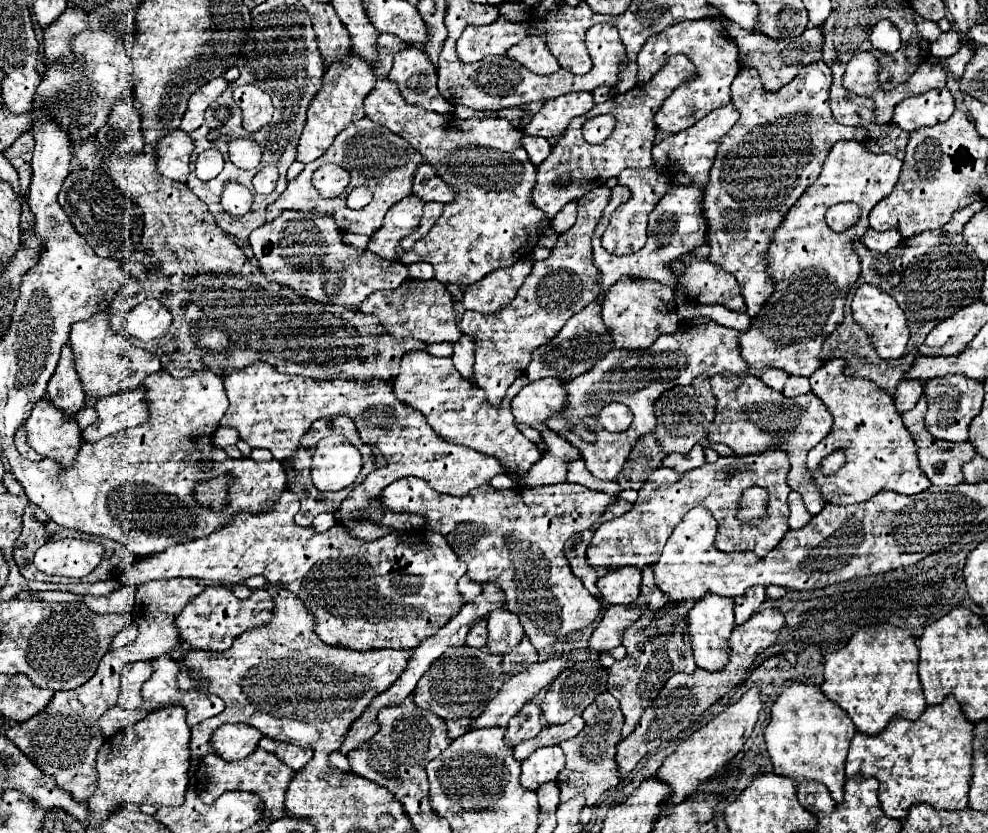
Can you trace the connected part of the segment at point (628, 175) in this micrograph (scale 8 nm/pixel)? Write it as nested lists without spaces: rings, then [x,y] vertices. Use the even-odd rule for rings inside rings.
[[[648,167],[648,169],[624,169],[616,181],[620,185],[626,185],[632,191],[630,201],[620,205],[612,217],[610,223],[602,235],[602,245],[608,249],[612,255],[630,255],[636,253],[644,247],[646,243],[646,227],[648,227],[648,215],[654,209],[654,203],[666,193],[668,189],[668,179],[658,171],[658,167]]]

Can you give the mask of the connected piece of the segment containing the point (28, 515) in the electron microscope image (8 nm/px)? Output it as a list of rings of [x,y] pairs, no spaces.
[[[30,503],[24,511],[24,529],[16,539],[16,547],[14,547],[14,559],[16,565],[20,567],[20,573],[32,581],[46,581],[46,575],[34,567],[32,557],[44,543],[62,537],[66,537],[66,529],[54,523],[52,519],[48,519],[40,507]]]

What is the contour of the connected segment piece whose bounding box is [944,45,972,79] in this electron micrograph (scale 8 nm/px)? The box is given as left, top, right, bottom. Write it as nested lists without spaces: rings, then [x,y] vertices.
[[[962,45],[958,53],[954,53],[954,55],[950,55],[950,57],[944,59],[944,69],[950,71],[956,79],[960,79],[962,73],[964,73],[966,63],[970,61],[970,57],[972,57],[972,49],[966,47],[966,45]]]

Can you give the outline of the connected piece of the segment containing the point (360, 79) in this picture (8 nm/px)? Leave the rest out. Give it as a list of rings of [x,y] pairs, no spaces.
[[[348,53],[344,61],[334,61],[326,67],[326,73],[322,77],[322,89],[316,93],[308,107],[308,117],[304,131],[300,135],[298,143],[298,161],[310,163],[324,155],[324,151],[330,147],[332,139],[352,121],[358,121],[364,117],[364,99],[374,89],[376,75],[374,69],[364,63],[364,59],[356,53]]]

